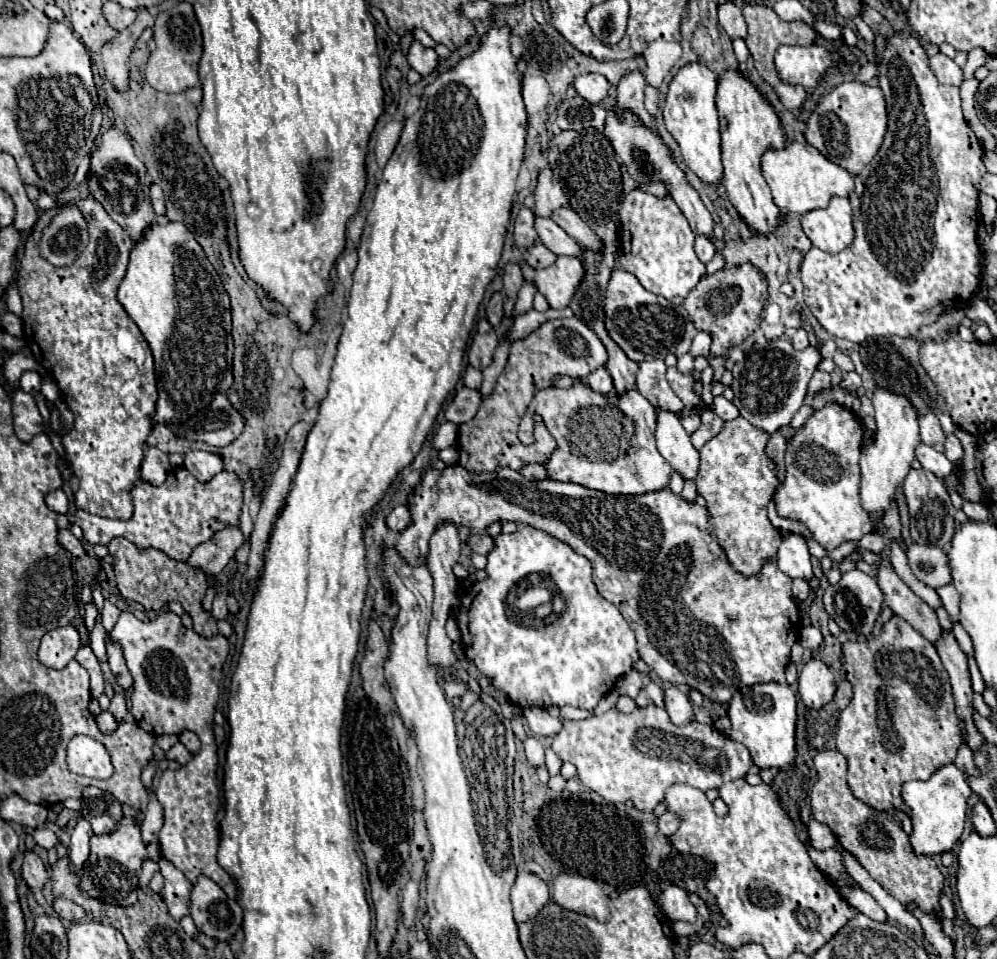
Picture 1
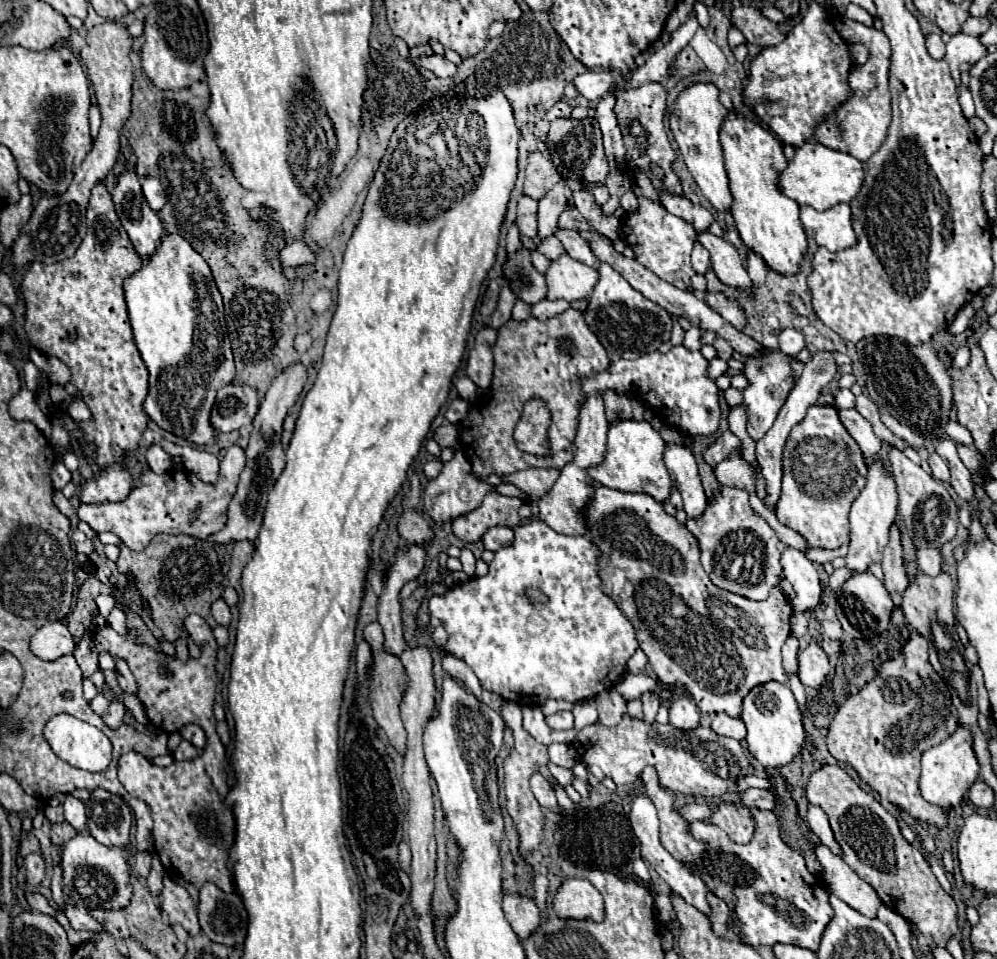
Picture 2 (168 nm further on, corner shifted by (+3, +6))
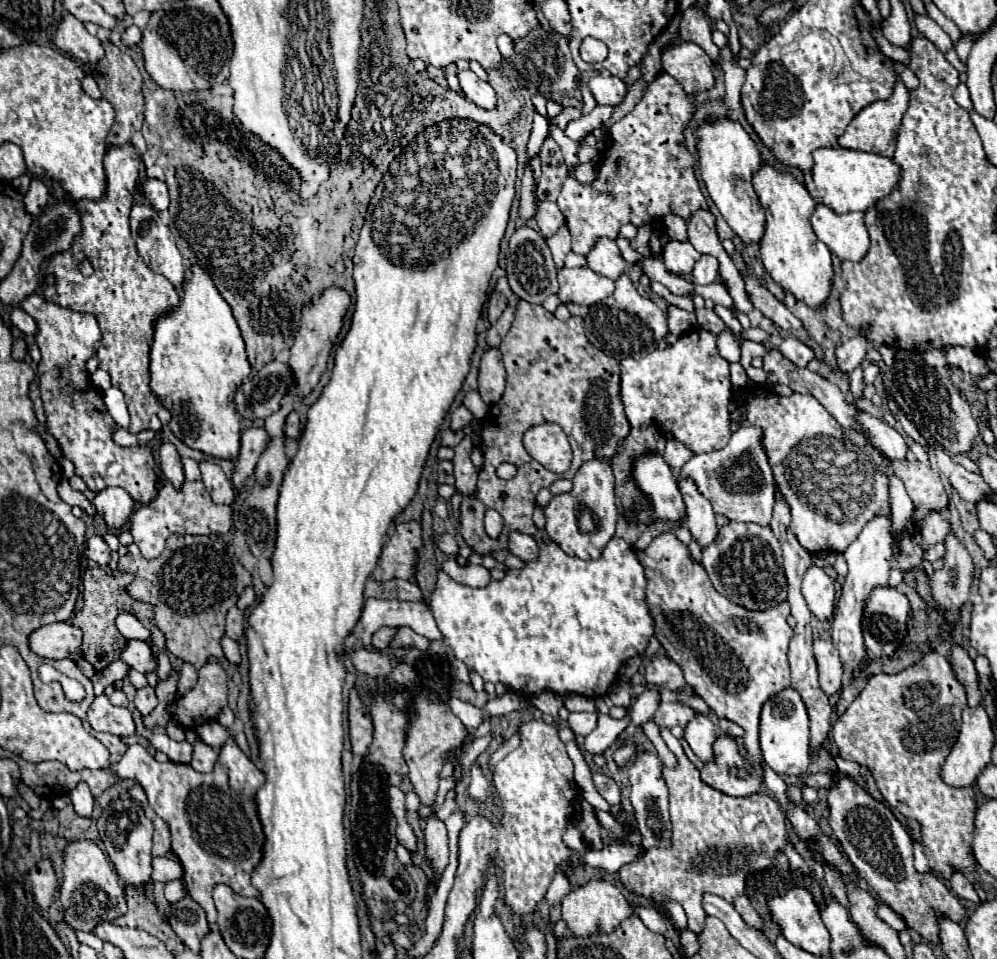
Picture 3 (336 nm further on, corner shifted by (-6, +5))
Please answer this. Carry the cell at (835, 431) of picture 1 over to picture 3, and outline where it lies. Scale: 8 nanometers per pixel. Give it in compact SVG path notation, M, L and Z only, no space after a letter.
M764 386L758 388L754 394L744 396L744 404L732 412L732 430L748 424L764 430L762 444L766 446L776 486L790 504L790 530L808 552L844 552L874 514L888 514L886 470L894 470L904 480L916 504L914 518L924 518L930 510L944 510L948 506L938 472L926 464L908 460L890 460L886 464L886 458L880 458L878 450L862 434L842 428L810 394L784 398L768 392Z

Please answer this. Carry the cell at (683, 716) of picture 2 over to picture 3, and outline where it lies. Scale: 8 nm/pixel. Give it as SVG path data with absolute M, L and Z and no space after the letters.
M698 712L686 726L684 726L684 740L690 744L694 754L702 760L708 762L712 758L712 744L716 738L716 730L712 720Z

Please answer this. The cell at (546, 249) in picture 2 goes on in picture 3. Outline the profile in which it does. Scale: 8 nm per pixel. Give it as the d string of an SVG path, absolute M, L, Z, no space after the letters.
M660 72L656 80L646 88L636 108L610 126L610 142L598 166L600 168L598 178L590 186L582 186L572 176L568 176L558 196L558 208L566 216L572 236L572 252L586 256L590 252L590 246L594 246L598 238L604 236L616 238L620 226L626 222L640 226L648 218L662 218L670 212L686 220L694 210L708 208L706 198L694 176L694 158L682 146L682 130L688 124L692 112L694 112L692 98L682 90L682 86L670 74Z

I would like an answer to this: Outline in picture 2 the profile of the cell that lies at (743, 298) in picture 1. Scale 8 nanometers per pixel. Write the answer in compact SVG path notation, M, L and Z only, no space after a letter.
M707 293L705 303L713 307L729 325L733 325L737 331L741 331L747 323L747 315L737 307L737 303L731 303L723 293Z

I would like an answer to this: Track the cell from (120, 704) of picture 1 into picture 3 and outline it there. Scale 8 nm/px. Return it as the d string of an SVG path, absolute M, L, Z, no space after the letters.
M106 694L96 696L96 700L92 702L90 710L88 710L88 722L92 722L90 726L94 730L100 732L110 732L114 736L130 736L134 734L134 720L132 720L132 712L128 708L120 708L110 704Z

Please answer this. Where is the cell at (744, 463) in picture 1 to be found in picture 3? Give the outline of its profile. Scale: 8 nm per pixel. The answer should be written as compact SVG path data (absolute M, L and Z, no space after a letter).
M728 522L720 528L716 540L702 550L702 566L720 594L730 598L734 604L746 606L748 610L766 610L786 600L782 548L770 526Z

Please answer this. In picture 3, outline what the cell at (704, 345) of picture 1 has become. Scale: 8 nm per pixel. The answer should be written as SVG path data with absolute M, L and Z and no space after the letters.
M748 328L748 330L743 330L740 335L734 334L736 339L745 338L751 340L752 342L764 342L766 338L768 338L768 334L764 332L764 330L760 330L760 328Z

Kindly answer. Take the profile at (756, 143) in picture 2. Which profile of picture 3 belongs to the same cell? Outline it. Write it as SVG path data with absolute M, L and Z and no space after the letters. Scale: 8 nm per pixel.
M762 162L754 172L752 186L766 212L766 230L760 240L760 258L766 272L784 290L792 292L798 300L818 308L830 294L832 286L832 260L830 250L820 242L810 226L810 216L816 208L806 186L790 172L778 172L768 162Z

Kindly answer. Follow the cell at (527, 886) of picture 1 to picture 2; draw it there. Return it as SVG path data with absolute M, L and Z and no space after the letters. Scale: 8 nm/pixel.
M507 893L503 897L503 913L505 913L505 919L509 921L511 929L519 937L519 941L527 939L539 927L541 913L533 899L525 899L525 897Z

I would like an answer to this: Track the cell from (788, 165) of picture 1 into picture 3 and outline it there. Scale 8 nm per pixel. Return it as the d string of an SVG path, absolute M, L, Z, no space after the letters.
M818 148L814 150L814 166L812 176L818 192L824 192L824 204L836 212L846 214L852 210L866 210L878 198L890 194L890 190L898 182L898 166L894 166L892 158L860 152L860 150L846 150L846 148Z

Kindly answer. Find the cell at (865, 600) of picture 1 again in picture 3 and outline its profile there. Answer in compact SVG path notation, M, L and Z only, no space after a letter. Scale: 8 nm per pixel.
M876 586L864 606L864 620L862 620L862 634L864 634L864 644L866 650L872 658L882 658L882 656L892 656L898 646L902 644L906 636L906 622L908 622L908 612L910 604L904 594L900 594L896 588L890 586Z

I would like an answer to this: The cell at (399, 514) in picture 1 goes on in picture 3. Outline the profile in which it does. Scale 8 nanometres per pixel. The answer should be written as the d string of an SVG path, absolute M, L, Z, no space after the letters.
M446 532L436 540L436 546L438 546L446 556L458 552L458 544L456 544L456 540L454 540L450 534L446 534Z

